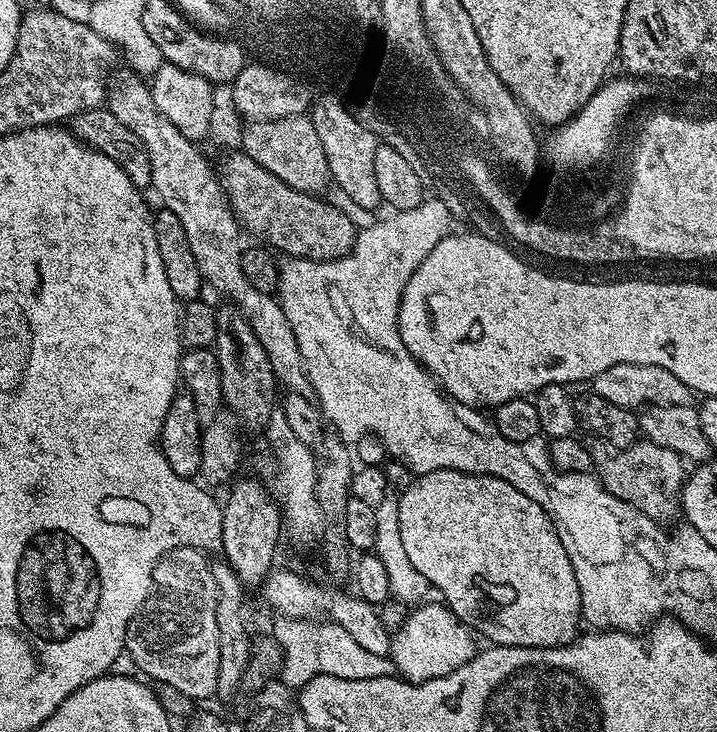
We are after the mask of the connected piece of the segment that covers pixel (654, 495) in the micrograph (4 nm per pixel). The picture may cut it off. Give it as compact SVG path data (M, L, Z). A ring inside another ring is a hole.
M643 438L625 448L593 439L587 449L592 456L591 471L614 498L622 498L622 502L657 522L668 522L664 520L681 515L680 493L684 491L686 464L674 450L666 450L666 446L658 446Z

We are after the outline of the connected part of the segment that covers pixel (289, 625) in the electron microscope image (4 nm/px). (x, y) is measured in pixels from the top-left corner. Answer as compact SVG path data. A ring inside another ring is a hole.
M323 619L277 620L277 624L270 628L270 632L276 637L278 646L282 646L284 655L279 679L293 690L303 688L306 682L310 682L310 678L318 678L322 674L347 680L369 680L393 675L393 665L388 656L367 653L362 646L354 642L354 638L342 626L336 623L325 622Z

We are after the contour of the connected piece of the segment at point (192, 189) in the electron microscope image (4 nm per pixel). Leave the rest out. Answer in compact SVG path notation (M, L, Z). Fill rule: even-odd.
M129 74L124 76L116 85L109 87L106 92L106 106L129 128L138 134L142 146L146 146L146 154L150 154L150 170L152 171L152 188L160 195L160 204L169 208L182 222L186 229L186 239L190 241L190 251L194 254L194 262L198 262L198 270L204 275L207 287L229 296L231 307L237 308L250 322L250 328L254 334L258 334L258 342L262 342L262 348L266 350L266 356L270 358L270 366L274 370L277 381L289 392L312 392L312 383L308 377L308 368L304 365L302 350L298 350L298 338L294 338L294 330L290 330L290 322L282 310L279 299L273 293L257 290L250 286L246 274L242 274L242 254L245 245L240 244L240 232L242 225L233 212L224 189L220 183L217 169L208 165L208 160L196 149L197 145L186 134L182 134L171 124L154 106L151 87L139 75Z

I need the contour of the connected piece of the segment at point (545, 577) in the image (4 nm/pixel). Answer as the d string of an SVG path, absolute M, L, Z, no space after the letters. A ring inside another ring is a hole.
M450 470L449 472L439 473L438 478L416 478L413 479L413 484L405 490L404 493L399 493L398 499L398 523L402 525L402 547L406 549L406 558L410 558L416 569L422 574L422 578L426 578L429 585L433 589L436 588L441 592L443 603L448 606L450 611L461 621L468 626L473 633L482 635L488 639L487 643L492 646L510 646L511 648L563 648L566 644L571 644L576 639L582 628L582 617L580 614L580 591L578 590L578 578L574 578L574 566L570 566L570 554L566 554L566 546L562 546L562 538L558 538L556 528L552 525L552 518L546 510L542 510L542 506L538 506L538 502L534 502L530 498L526 498L526 494L522 494L522 490L514 490L514 486L510 486L510 482L502 482L502 478L494 478L493 476L475 476L474 474L466 474L458 470Z

